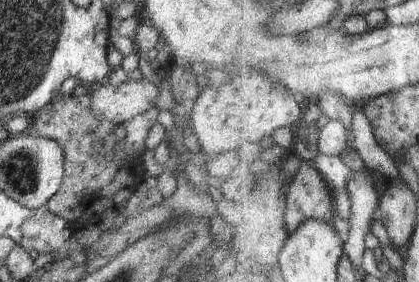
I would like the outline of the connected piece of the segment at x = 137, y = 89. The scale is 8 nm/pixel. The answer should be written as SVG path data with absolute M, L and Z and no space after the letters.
M145 78L128 79L120 85L104 84L92 95L92 108L102 120L121 126L136 115L156 107L158 89Z

